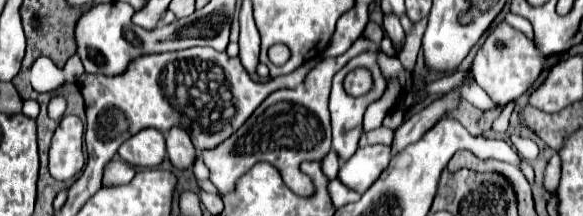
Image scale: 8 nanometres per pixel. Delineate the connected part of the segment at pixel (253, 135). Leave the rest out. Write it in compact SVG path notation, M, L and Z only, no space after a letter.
M359 37L349 47L347 53L333 57L333 59L323 59L319 63L319 67L311 69L311 73L305 77L301 87L279 89L279 91L271 93L255 109L255 113L243 123L243 127L239 131L235 131L235 135L231 135L219 147L215 147L211 151L203 151L203 161L211 171L211 183L221 191L221 195L227 195L227 191L235 191L237 179L243 177L259 161L267 161L273 167L277 167L283 181L287 183L287 187L291 187L291 191L295 191L297 195L309 195L313 191L311 185L309 185L309 189L307 189L307 185L305 187L295 185L295 171L299 169L301 161L319 161L331 149L331 125L329 125L329 111L327 111L331 79L341 67L345 67L345 63L349 59L353 59L361 53L367 53L367 51L375 51L379 69L387 81L391 81L391 79L399 81L401 89L411 87L411 77L397 57L385 55L377 43L373 43L365 37Z

